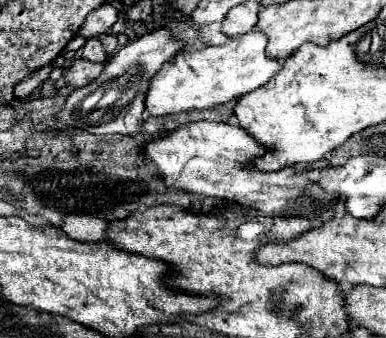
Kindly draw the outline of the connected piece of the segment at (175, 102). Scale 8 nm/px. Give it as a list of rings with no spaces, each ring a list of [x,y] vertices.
[[[163,16],[165,26],[175,32],[175,38],[183,40],[183,48],[153,76],[145,94],[145,110],[151,116],[179,114],[187,110],[205,110],[237,100],[239,96],[263,86],[281,64],[265,56],[267,36],[259,30],[251,30],[243,36],[229,37],[223,34],[221,23],[212,23],[195,30],[184,21]]]

